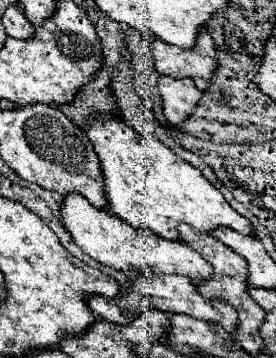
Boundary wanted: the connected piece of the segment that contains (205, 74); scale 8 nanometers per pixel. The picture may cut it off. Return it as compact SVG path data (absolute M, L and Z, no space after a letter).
M207 31L199 33L195 49L181 49L175 45L167 45L157 37L149 37L149 41L153 47L153 59L159 75L191 77L195 79L201 91L205 91L211 85L219 63L213 39Z

